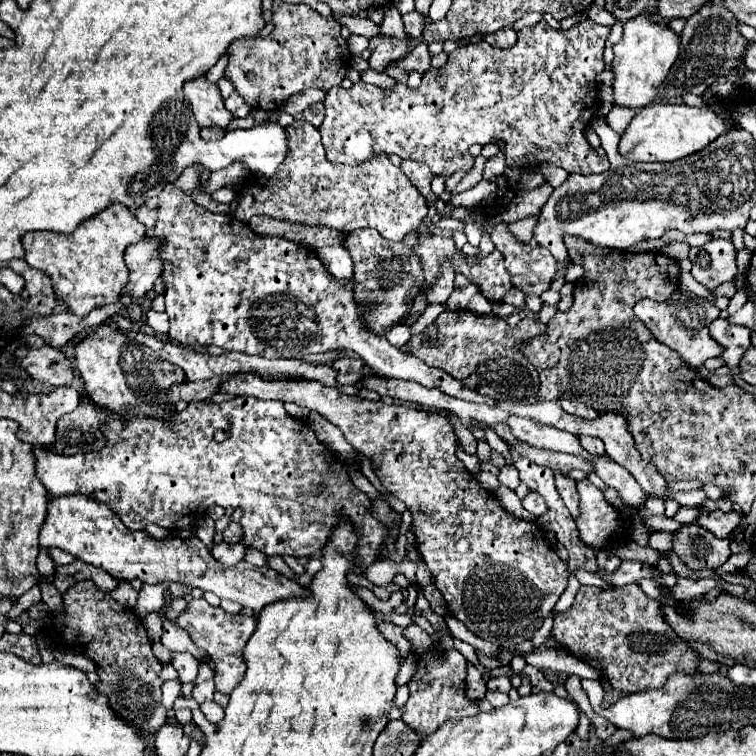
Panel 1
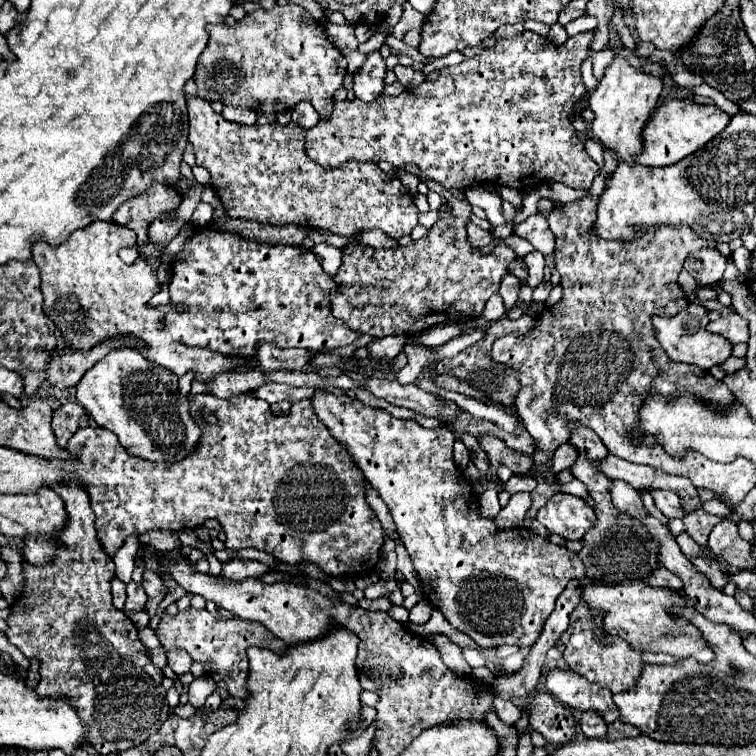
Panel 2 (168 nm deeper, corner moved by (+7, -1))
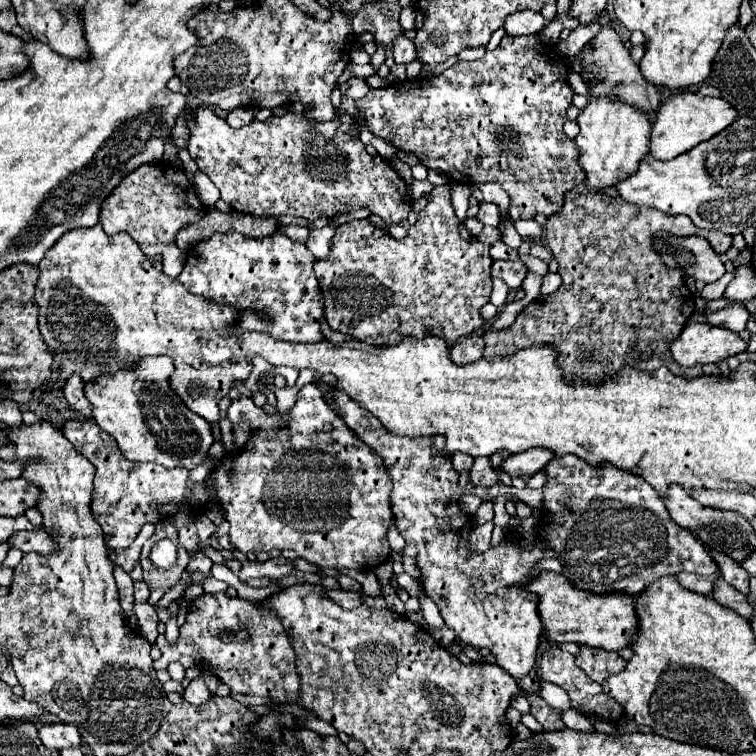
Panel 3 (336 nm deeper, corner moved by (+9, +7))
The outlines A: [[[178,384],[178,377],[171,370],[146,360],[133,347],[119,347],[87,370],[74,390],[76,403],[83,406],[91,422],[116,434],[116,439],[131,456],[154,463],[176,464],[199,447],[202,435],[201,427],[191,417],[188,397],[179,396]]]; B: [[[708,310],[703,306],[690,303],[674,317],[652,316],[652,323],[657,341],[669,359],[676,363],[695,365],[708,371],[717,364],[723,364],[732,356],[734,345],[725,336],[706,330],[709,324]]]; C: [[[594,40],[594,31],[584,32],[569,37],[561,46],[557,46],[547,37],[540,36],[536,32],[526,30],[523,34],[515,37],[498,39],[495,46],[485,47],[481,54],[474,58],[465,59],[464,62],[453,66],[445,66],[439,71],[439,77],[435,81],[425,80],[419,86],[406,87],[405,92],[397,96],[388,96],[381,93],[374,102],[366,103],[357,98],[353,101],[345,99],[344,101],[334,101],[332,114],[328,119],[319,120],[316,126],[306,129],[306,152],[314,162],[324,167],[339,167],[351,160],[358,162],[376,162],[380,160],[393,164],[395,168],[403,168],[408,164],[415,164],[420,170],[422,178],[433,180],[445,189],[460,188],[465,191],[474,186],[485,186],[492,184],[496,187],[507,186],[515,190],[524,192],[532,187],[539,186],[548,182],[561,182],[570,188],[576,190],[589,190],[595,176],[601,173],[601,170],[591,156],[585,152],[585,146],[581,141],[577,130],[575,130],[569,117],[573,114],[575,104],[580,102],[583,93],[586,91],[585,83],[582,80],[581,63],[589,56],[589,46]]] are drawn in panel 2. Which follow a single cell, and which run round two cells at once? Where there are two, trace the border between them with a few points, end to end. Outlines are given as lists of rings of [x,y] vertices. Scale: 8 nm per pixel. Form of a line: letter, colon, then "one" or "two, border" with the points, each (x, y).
A: one
B: one
C: one

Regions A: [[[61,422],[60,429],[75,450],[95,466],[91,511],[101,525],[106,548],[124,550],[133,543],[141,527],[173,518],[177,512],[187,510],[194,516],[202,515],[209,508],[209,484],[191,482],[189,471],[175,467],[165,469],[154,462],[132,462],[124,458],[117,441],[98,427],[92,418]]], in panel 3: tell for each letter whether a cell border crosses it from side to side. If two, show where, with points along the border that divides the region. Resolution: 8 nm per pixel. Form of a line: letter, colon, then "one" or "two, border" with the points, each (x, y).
A: one

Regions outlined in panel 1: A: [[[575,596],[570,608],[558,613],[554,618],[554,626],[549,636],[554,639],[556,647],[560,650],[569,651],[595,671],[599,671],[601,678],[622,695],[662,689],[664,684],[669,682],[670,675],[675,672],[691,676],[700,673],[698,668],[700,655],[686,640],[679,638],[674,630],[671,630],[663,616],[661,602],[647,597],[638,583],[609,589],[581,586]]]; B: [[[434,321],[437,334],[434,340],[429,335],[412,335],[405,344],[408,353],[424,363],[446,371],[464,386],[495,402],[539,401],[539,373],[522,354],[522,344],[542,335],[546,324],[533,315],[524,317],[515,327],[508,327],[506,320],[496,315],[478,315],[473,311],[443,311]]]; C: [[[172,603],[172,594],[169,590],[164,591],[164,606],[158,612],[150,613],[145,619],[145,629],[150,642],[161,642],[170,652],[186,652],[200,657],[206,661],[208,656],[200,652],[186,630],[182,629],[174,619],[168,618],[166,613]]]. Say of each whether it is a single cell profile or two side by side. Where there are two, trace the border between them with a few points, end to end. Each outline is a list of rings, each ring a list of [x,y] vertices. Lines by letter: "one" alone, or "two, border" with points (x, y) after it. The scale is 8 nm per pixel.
A: one
B: one
C: two, border (157, 612), (162, 623), (161, 641)

